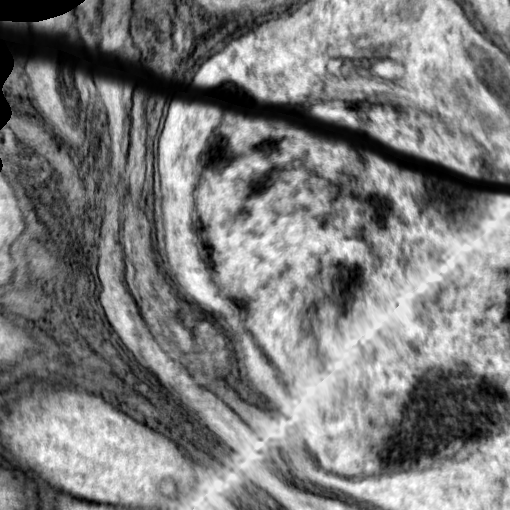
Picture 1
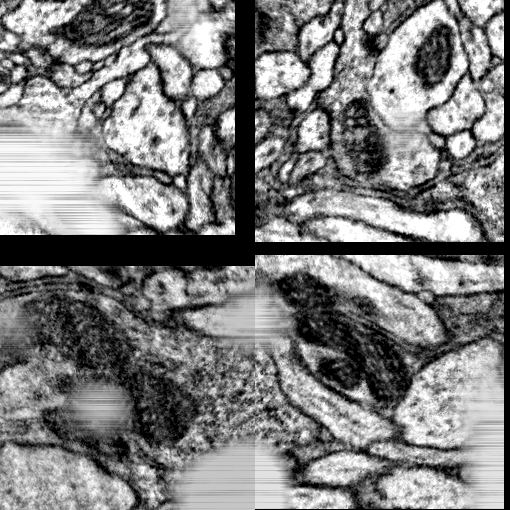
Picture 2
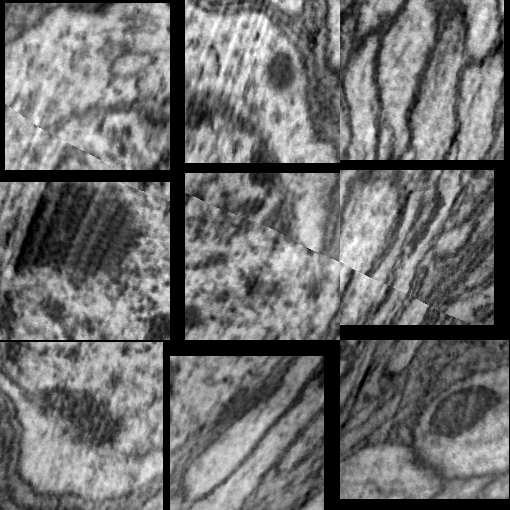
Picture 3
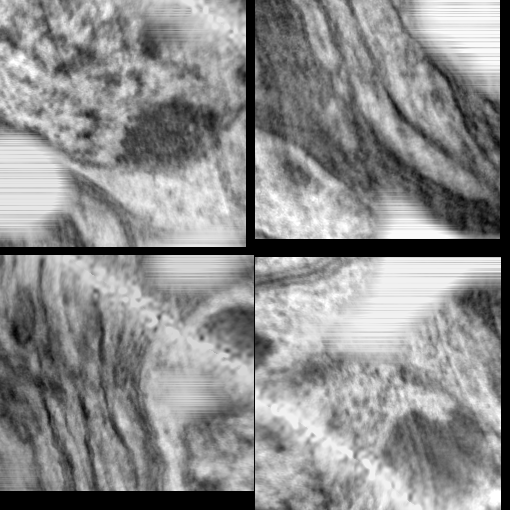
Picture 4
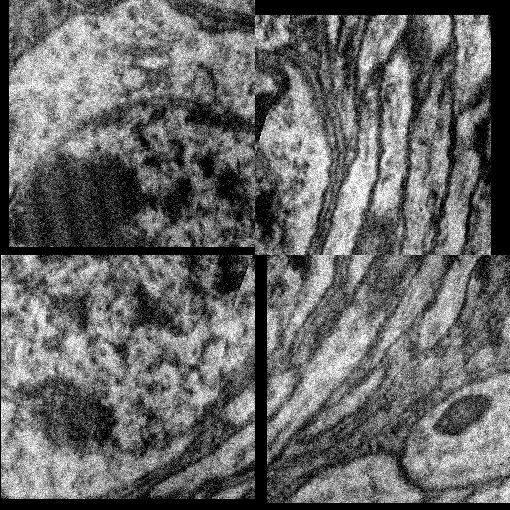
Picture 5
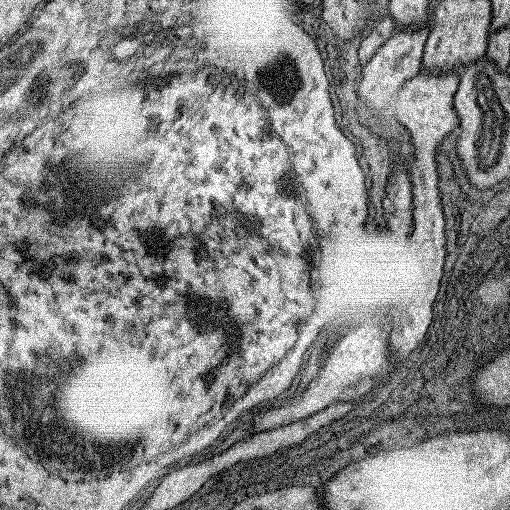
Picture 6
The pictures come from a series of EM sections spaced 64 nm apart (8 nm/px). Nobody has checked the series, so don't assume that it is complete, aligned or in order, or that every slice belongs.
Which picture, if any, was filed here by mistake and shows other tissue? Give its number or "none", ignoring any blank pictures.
2

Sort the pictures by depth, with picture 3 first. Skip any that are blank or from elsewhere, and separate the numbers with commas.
3, 5, 4, 1, 6

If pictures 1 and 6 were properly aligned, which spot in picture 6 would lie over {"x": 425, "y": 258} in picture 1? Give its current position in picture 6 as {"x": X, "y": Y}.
{"x": 94, "y": 265}

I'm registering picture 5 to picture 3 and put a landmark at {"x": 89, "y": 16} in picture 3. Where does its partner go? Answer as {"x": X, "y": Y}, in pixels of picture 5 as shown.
{"x": 103, "y": 33}

